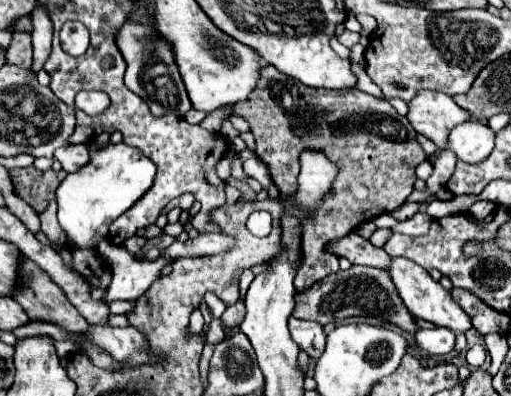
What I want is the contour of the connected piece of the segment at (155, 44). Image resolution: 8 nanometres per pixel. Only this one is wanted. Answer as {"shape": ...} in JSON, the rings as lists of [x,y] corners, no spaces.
{"shape":[[[125,22],[121,26],[121,32],[117,34],[117,44],[127,62],[125,84],[131,88],[131,92],[141,96],[149,104],[153,116],[175,114],[183,118],[191,110],[191,100],[177,72],[177,66],[173,64],[173,52],[169,52],[169,44],[161,42],[153,30],[133,22]]]}

